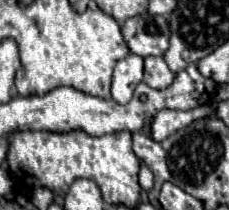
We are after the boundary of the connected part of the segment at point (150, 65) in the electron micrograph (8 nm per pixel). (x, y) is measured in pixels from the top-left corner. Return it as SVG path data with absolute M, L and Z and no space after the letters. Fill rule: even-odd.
M145 56L143 60L145 60L145 74L143 74L145 84L163 90L173 82L175 74L169 70L169 66L161 56Z

